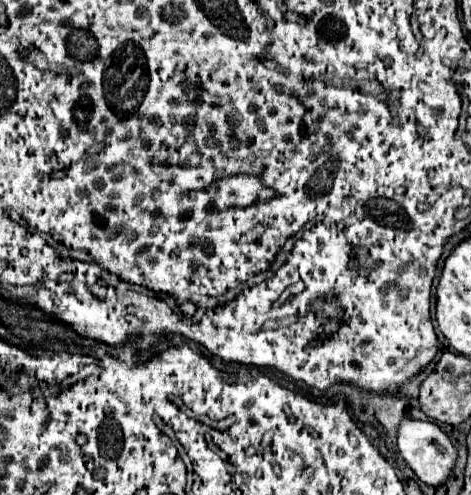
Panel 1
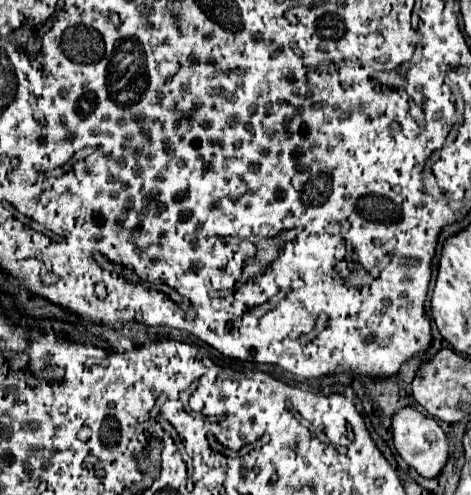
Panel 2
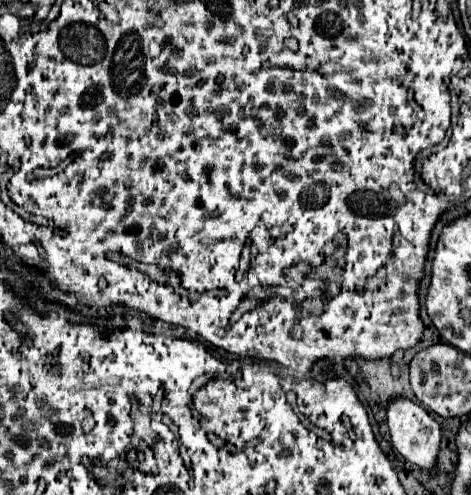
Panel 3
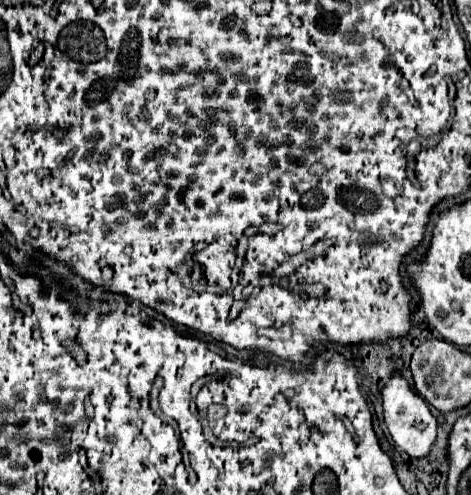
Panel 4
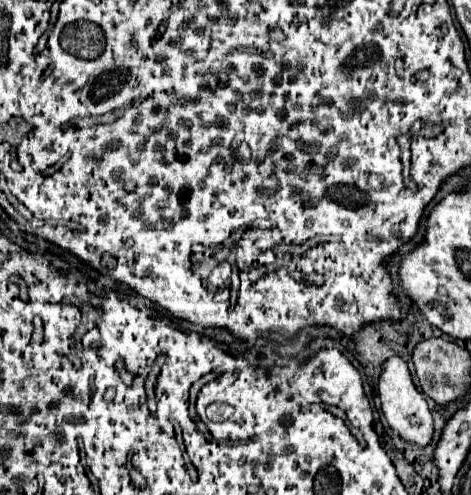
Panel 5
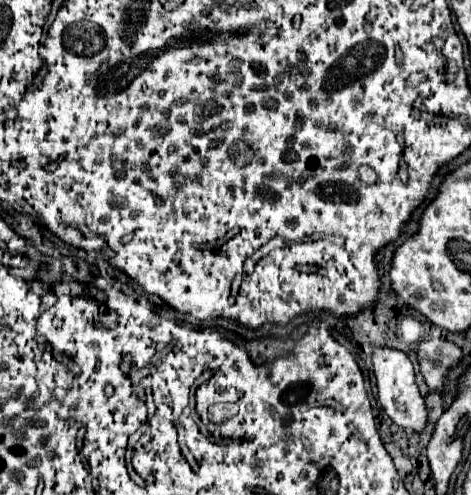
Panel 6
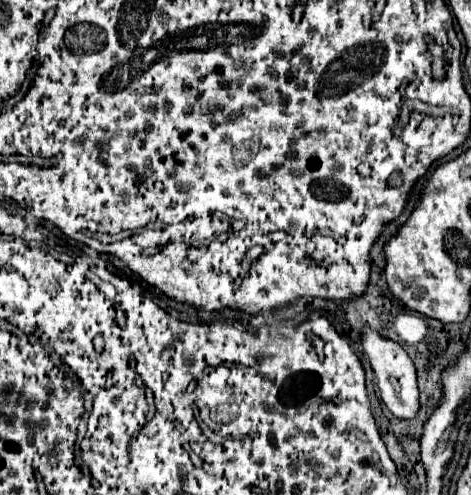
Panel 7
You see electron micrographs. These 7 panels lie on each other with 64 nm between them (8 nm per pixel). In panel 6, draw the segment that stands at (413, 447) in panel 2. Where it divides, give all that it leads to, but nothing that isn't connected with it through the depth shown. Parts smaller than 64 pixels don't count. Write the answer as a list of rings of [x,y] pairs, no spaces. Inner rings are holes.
[[[374,348],[372,356],[374,372],[378,378],[378,400],[384,408],[384,412],[390,416],[394,424],[398,424],[404,430],[412,430],[422,434],[428,422],[428,410],[426,402],[418,392],[418,386],[414,382],[414,366],[408,360],[408,356],[400,350],[390,350],[390,348]]]

